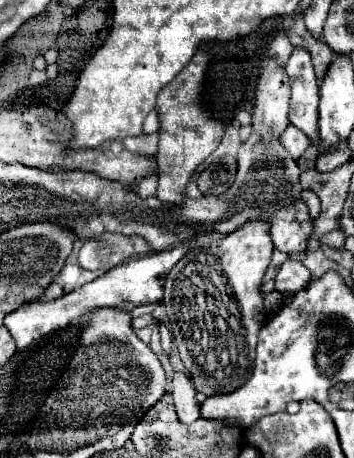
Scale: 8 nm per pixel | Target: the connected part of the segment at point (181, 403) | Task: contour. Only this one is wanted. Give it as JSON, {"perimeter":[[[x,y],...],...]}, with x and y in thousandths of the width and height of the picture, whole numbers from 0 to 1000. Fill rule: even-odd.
{"perimeter":[[[494,817],[489,821],[489,878],[494,878],[494,895],[500,908],[517,926],[540,926],[545,917],[556,917],[562,904],[562,886],[551,878],[551,852],[540,843],[540,830],[528,817]]]}

